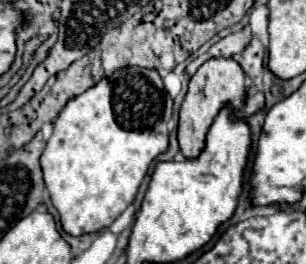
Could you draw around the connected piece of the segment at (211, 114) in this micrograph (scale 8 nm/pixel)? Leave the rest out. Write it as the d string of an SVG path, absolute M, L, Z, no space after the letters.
M214 57L208 59L192 77L188 83L188 93L180 107L180 123L178 123L178 143L184 157L198 157L206 143L206 133L218 115L222 107L230 107L236 117L250 117L258 113L265 106L265 97L262 94L255 96L246 95L244 85L244 71L234 59L226 57Z

